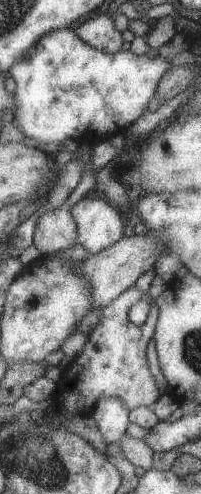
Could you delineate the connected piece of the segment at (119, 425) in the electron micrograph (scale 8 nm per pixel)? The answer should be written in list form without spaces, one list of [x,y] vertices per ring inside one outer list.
[[[117,397],[101,399],[89,413],[95,419],[99,433],[108,445],[119,444],[129,424],[130,410]]]

